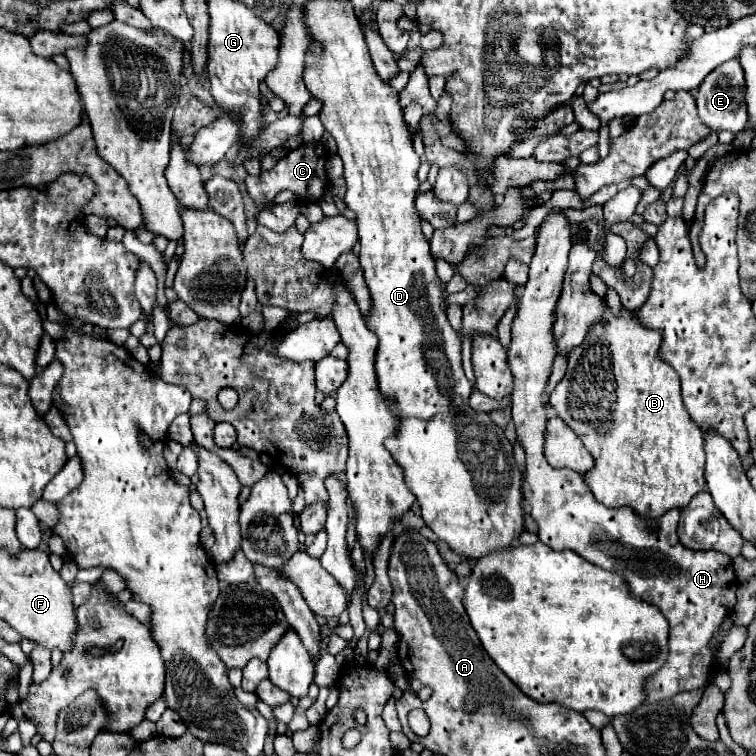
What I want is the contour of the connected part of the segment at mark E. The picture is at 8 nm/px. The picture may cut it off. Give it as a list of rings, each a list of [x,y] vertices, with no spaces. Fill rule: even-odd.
[[[738,59],[726,61],[724,65],[708,73],[706,79],[700,83],[700,93],[696,95],[698,115],[712,131],[740,133],[748,127],[748,111],[746,111],[744,95],[746,95],[744,93],[744,71],[740,69]]]

